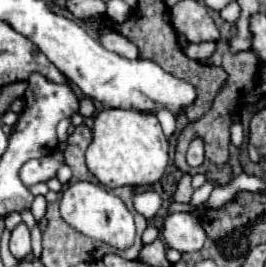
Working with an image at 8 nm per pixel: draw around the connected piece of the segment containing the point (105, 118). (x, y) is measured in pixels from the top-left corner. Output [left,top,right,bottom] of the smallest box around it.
[86,108,168,190]

